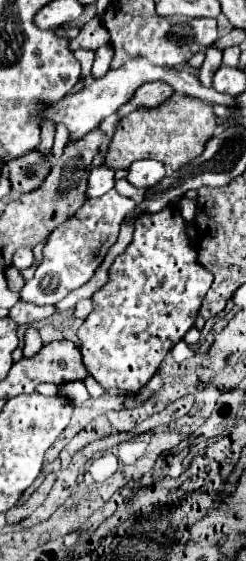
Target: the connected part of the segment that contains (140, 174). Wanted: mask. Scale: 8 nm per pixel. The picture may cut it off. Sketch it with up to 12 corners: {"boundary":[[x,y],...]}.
{"boundary":[[155,159],[135,161],[127,181],[135,187],[155,187],[165,165]]}

